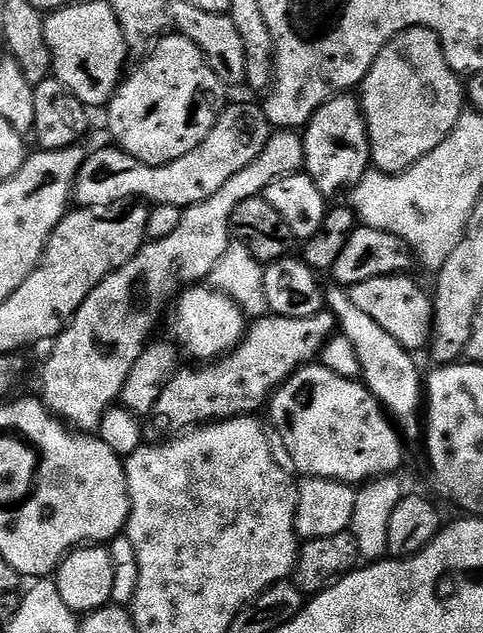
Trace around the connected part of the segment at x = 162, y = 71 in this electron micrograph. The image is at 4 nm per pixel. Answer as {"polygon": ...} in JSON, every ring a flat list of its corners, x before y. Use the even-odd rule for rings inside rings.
{"polygon":[[178,32,168,33,154,43,151,55,120,81,115,94,105,107,107,126,111,129,110,141,129,156,150,166,164,166,185,152,193,152,217,124,225,109,223,81,209,68,202,52,189,39]]}

